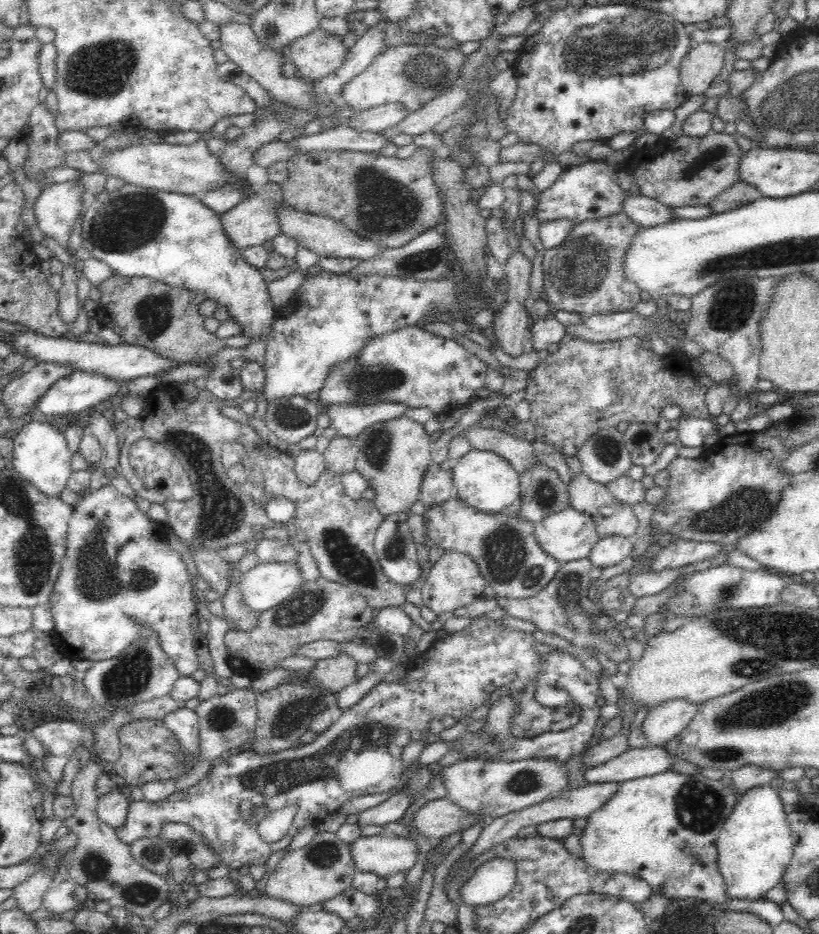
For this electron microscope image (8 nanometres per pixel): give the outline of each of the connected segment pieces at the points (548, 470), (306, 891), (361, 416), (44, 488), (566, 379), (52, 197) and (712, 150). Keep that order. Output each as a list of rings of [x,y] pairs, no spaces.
[[[540,461],[532,468],[519,473],[521,484],[520,517],[530,522],[540,522],[550,514],[560,513],[571,507],[567,496],[567,485],[562,481],[556,469]]]
[[[320,828],[305,848],[286,854],[268,873],[261,884],[262,894],[304,908],[315,907],[351,888],[357,872],[351,846],[338,839],[337,833],[325,832]]]
[[[394,401],[372,405],[330,405],[325,408],[336,435],[356,439],[368,426],[403,416],[410,407]]]
[[[28,422],[17,431],[18,434],[12,438],[14,448],[8,461],[10,467],[44,495],[58,497],[73,471],[71,467],[73,453],[67,446],[63,432],[46,422]]]
[[[567,334],[558,343],[558,350],[550,353],[536,368],[529,372],[525,400],[530,403],[529,426],[536,432],[536,440],[548,443],[564,458],[574,457],[582,444],[604,428],[614,428],[620,423],[657,423],[664,406],[678,406],[680,418],[711,418],[706,407],[707,388],[698,382],[688,359],[681,353],[658,355],[652,349],[642,348],[640,337],[617,341],[590,342]]]
[[[66,181],[51,184],[40,190],[32,206],[35,224],[44,236],[48,236],[48,238],[52,238],[58,242],[62,254],[68,244],[68,238],[72,232],[72,228],[74,228],[74,222],[78,218],[78,212],[86,208],[88,198],[82,201],[82,195],[85,196],[85,192],[80,181],[76,183],[74,181]]]
[[[710,130],[704,136],[686,133],[676,139],[660,136],[655,145],[644,146],[634,154],[626,166],[640,195],[656,199],[667,207],[702,206],[738,180],[742,154],[731,134]]]

